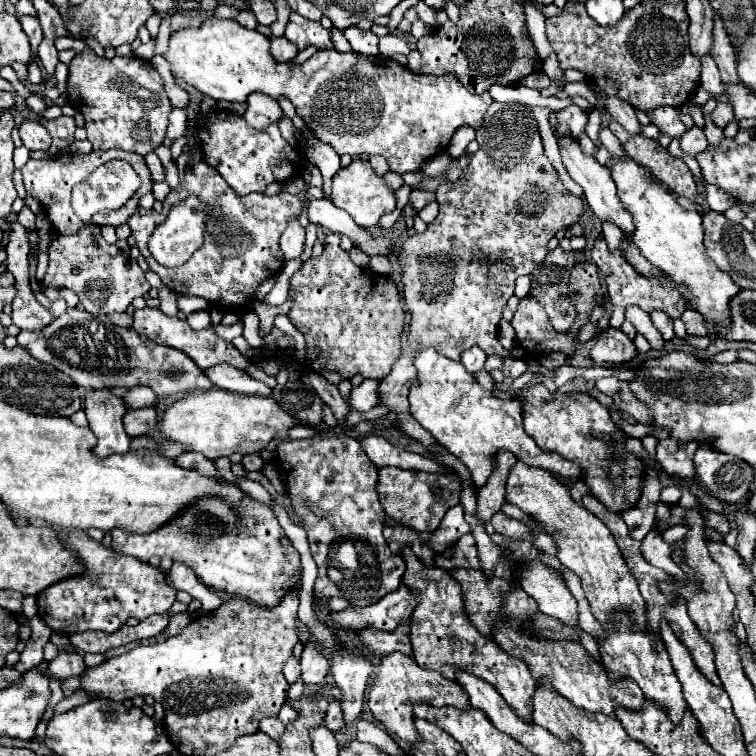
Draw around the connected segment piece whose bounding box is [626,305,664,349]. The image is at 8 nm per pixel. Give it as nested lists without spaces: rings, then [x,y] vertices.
[[[630,305],[630,307],[626,307],[626,319],[636,327],[638,333],[642,333],[642,335],[650,341],[652,349],[660,349],[660,347],[664,345],[662,335],[660,335],[658,329],[652,325],[652,321],[650,321],[650,317],[648,317],[646,311],[642,311],[642,309],[636,307],[636,305]]]

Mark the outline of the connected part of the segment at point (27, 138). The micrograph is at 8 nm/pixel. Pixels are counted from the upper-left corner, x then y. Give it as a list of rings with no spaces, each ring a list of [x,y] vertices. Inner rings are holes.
[[[24,121],[20,125],[20,137],[24,147],[28,147],[30,151],[46,151],[52,143],[50,133],[40,121]]]

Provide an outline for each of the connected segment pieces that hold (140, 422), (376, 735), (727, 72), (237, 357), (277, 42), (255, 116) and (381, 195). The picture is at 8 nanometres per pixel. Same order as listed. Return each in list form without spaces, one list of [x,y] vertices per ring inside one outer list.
[[[146,407],[146,409],[130,409],[124,413],[124,429],[128,431],[130,437],[146,435],[154,429],[156,425],[156,409]]]
[[[358,719],[358,723],[356,723],[356,737],[358,737],[358,741],[376,745],[378,749],[382,749],[382,751],[388,753],[388,755],[398,755],[398,753],[402,753],[402,749],[396,745],[396,741],[394,741],[384,729],[380,729],[378,725],[374,725],[374,723],[370,723],[370,721]]]
[[[714,13],[714,43],[712,43],[712,57],[720,69],[722,81],[726,85],[740,83],[740,77],[736,75],[736,59],[734,59],[734,47],[730,43],[730,37],[724,29],[724,21],[720,13]]]
[[[152,307],[136,309],[132,327],[136,333],[140,333],[140,335],[144,335],[144,337],[148,337],[160,345],[168,345],[168,347],[184,351],[200,369],[208,369],[208,367],[218,365],[218,363],[230,363],[230,365],[236,365],[238,369],[246,369],[246,365],[250,363],[248,359],[244,359],[244,355],[232,343],[220,341],[220,337],[216,337],[210,327],[202,329],[202,331],[192,331],[186,321],[182,321],[178,317],[166,317],[160,309],[152,309]]]
[[[274,37],[274,39],[272,39],[270,55],[274,57],[274,61],[278,61],[278,63],[286,63],[286,61],[290,61],[292,57],[296,57],[296,53],[298,53],[296,45],[288,43],[286,37]]]
[[[252,93],[246,105],[248,109],[244,113],[244,119],[248,125],[254,125],[256,129],[264,129],[264,125],[276,123],[282,117],[282,109],[278,101],[264,93]]]
[[[352,161],[348,167],[342,167],[334,177],[332,177],[332,203],[344,211],[348,211],[352,215],[352,219],[364,227],[364,229],[372,229],[378,225],[380,217],[394,211],[396,209],[396,199],[394,199],[394,191],[388,189],[382,181],[382,177],[378,177],[370,163],[362,163],[362,161]]]

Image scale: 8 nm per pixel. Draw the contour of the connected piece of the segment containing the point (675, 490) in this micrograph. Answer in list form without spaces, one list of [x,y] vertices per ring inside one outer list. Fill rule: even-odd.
[[[677,486],[666,487],[661,491],[660,501],[669,505],[674,505],[678,503],[681,495],[682,493]]]

